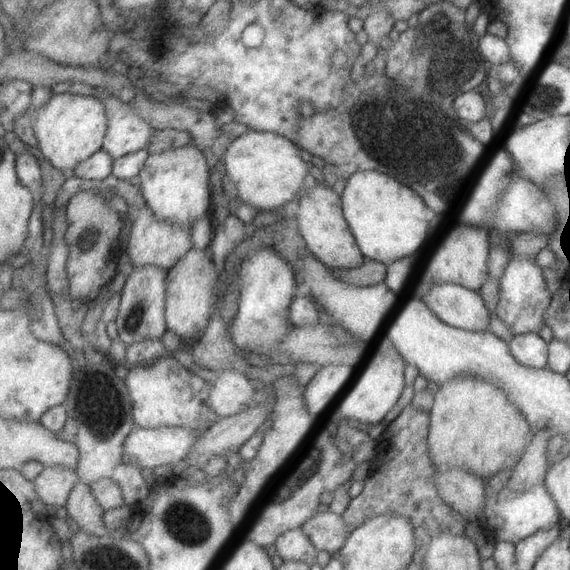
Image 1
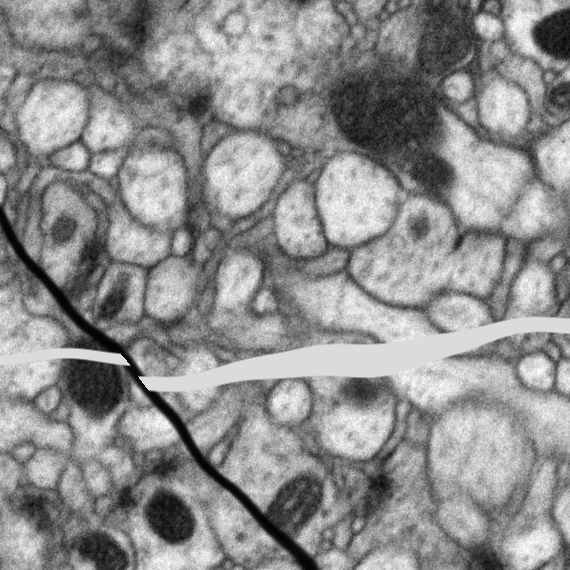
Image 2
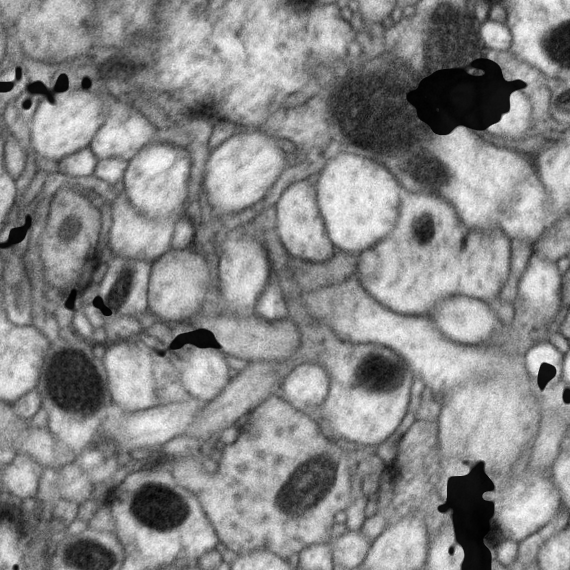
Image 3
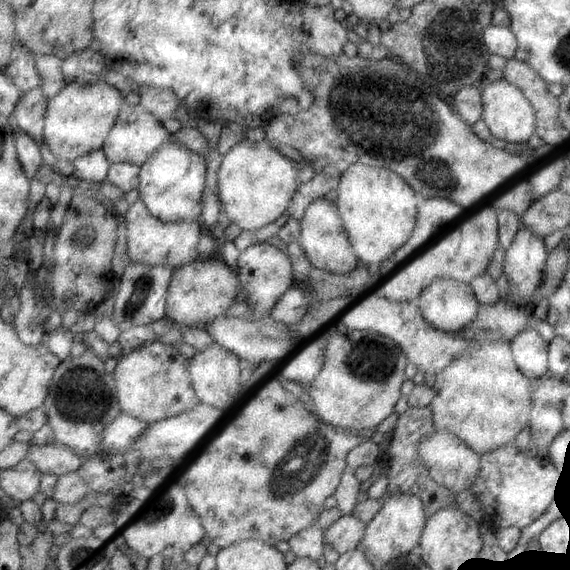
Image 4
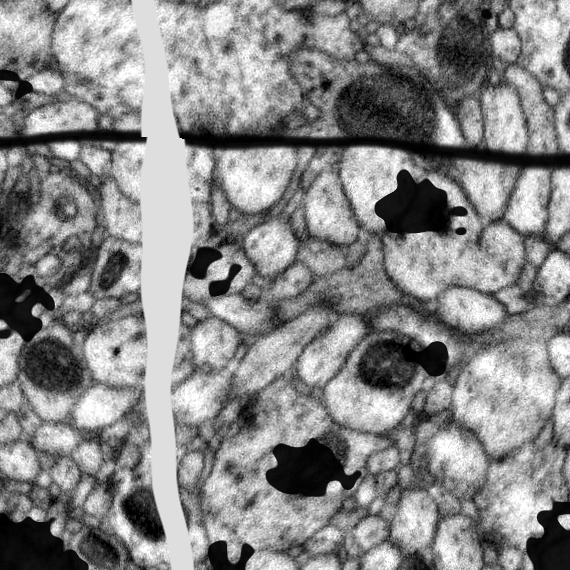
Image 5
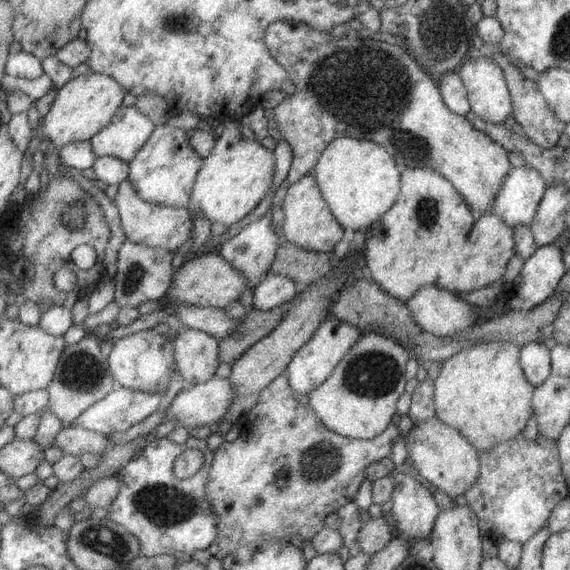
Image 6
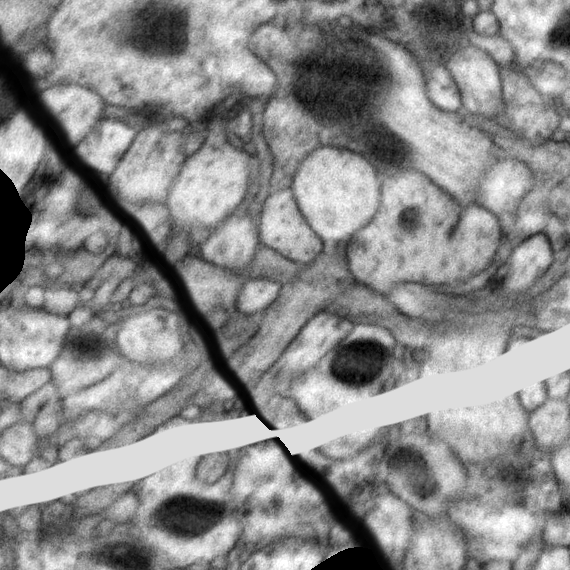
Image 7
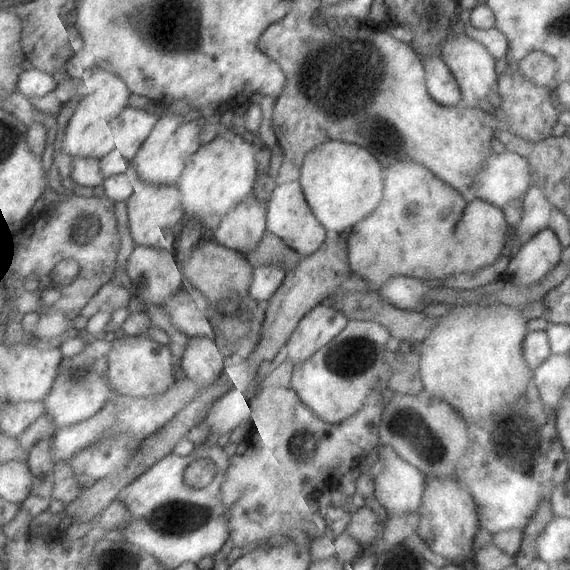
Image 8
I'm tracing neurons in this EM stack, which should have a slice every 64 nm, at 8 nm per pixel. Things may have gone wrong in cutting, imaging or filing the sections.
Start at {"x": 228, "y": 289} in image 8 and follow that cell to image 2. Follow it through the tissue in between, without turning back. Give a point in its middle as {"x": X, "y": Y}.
{"x": 172, "y": 285}

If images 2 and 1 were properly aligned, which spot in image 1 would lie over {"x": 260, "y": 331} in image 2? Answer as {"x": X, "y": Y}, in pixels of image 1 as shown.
{"x": 298, "y": 342}

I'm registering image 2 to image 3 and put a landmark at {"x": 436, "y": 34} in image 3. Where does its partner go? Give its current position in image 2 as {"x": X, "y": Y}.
{"x": 431, "y": 25}

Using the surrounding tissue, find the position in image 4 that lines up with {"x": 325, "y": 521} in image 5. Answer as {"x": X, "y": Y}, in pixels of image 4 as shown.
{"x": 307, "y": 519}

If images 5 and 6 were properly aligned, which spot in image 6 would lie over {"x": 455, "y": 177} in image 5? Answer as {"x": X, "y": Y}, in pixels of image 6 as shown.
{"x": 444, "y": 179}

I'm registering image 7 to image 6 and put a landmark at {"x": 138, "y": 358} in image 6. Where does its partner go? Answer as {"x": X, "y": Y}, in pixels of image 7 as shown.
{"x": 152, "y": 336}

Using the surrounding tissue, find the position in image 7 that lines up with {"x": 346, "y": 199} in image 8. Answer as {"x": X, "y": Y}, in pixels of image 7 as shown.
{"x": 341, "y": 207}

